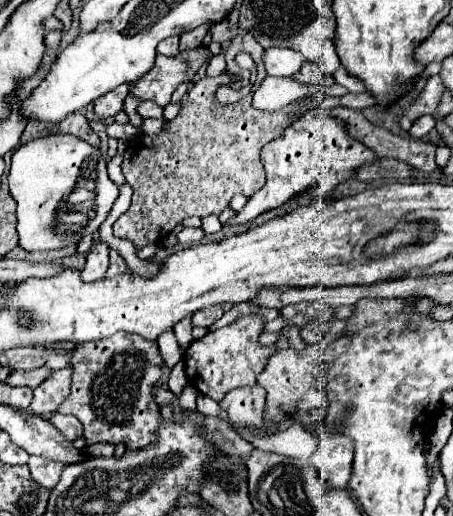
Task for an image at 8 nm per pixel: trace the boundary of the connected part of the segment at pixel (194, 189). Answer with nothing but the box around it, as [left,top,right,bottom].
[113,33,303,247]

